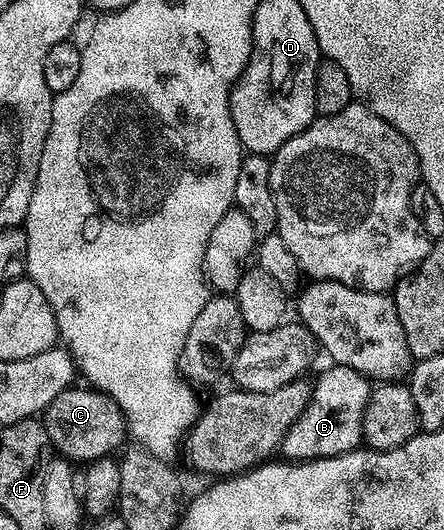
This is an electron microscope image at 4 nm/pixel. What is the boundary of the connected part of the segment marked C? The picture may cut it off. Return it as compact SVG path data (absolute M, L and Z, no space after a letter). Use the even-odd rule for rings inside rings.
M75 385L60 393L60 397L56 397L56 401L52 401L46 408L44 422L50 442L57 452L82 465L89 463L91 459L107 458L128 439L126 418L120 405L103 391L86 385Z

